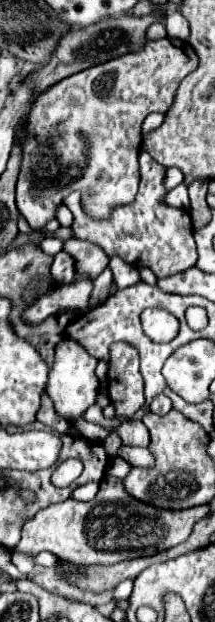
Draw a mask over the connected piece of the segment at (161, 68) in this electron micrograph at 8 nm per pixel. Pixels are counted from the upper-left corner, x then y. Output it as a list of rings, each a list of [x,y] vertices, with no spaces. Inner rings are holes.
[[[161,38],[155,42],[147,42],[139,52],[129,52],[111,62],[69,76],[63,82],[51,86],[51,90],[43,92],[41,98],[33,102],[27,118],[27,138],[23,146],[25,154],[16,184],[16,205],[27,224],[31,228],[43,228],[45,222],[51,220],[55,210],[63,204],[63,199],[73,191],[87,190],[89,212],[95,220],[105,220],[117,206],[131,204],[137,196],[139,186],[137,154],[141,148],[141,124],[149,116],[149,112],[167,112],[171,108],[179,82],[191,70],[195,70],[197,64],[199,58],[185,40],[179,42]],[[47,170],[55,170],[55,178]]]

